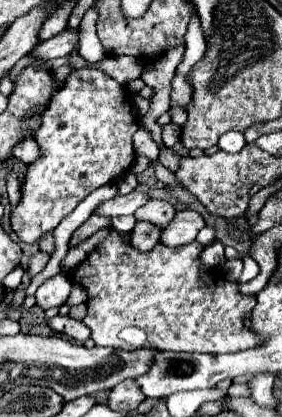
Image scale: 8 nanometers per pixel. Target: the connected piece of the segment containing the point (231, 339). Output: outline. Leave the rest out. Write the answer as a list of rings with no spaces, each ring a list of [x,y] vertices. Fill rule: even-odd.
[[[110,229],[108,235],[98,243],[88,257],[70,273],[72,283],[80,285],[88,293],[88,313],[84,323],[92,331],[92,339],[98,347],[116,347],[126,351],[136,351],[142,347],[152,347],[158,351],[186,351],[186,353],[236,353],[242,349],[252,349],[260,343],[260,337],[252,329],[242,325],[244,315],[252,313],[256,297],[240,295],[238,285],[224,279],[220,271],[204,269],[200,263],[202,245],[196,241],[184,247],[166,247],[158,243],[152,251],[138,251],[132,247],[130,239]]]

